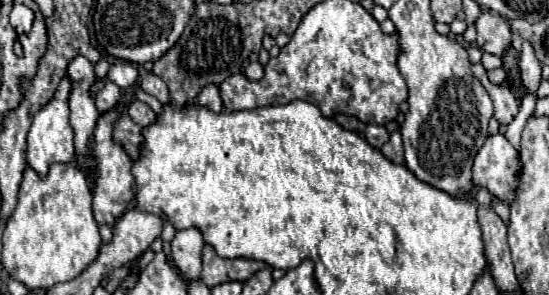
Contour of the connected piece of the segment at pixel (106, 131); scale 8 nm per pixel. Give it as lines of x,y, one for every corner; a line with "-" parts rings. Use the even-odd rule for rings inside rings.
117,104
113,110
101,114
101,118
97,120
95,126
95,150
93,150
93,158
97,162
97,170
95,170
95,188
93,188
93,216
97,220
97,224
109,224
113,226
117,222
117,218
131,206
135,194
137,194
137,184
133,178
133,160
129,158
129,154
125,154
123,146
117,146
117,142
113,140
113,122
117,122
117,118
121,118
121,114
127,114
129,104

